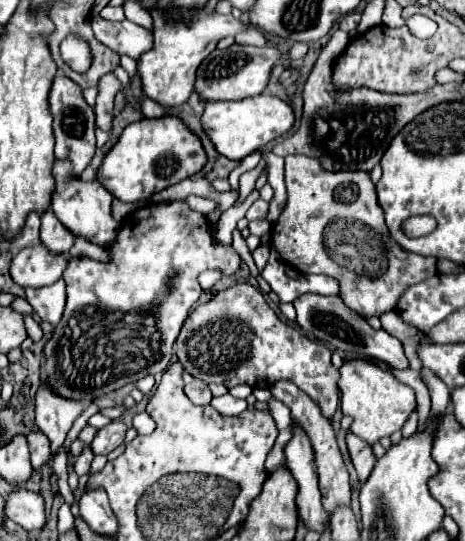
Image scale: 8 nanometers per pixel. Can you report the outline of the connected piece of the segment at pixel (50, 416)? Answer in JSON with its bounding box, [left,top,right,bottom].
[35,378,84,454]

